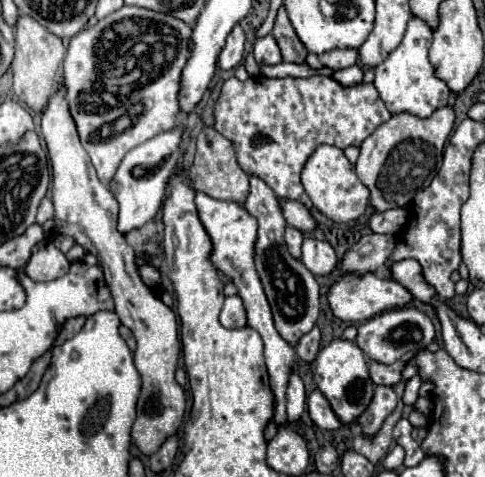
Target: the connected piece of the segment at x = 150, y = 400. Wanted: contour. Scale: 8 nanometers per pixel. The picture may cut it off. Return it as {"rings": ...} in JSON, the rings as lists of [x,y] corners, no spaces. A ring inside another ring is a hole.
{"rings":[[[59,77],[57,91],[49,97],[43,117],[41,131],[47,141],[49,159],[53,167],[53,205],[55,205],[55,223],[61,233],[73,235],[75,243],[83,245],[89,253],[93,253],[101,269],[105,271],[105,281],[113,291],[115,313],[125,327],[131,329],[137,349],[135,349],[135,367],[143,379],[141,395],[137,401],[137,419],[133,423],[131,437],[135,445],[145,455],[153,455],[157,447],[169,437],[175,435],[185,413],[185,391],[175,381],[175,369],[181,353],[177,317],[175,313],[157,297],[157,293],[149,291],[141,277],[137,275],[137,267],[133,263],[135,251],[125,243],[125,237],[117,231],[117,201],[111,191],[97,179],[95,169],[89,161],[87,151],[83,149],[77,133],[77,125],[69,111],[67,87],[63,77]]]}

